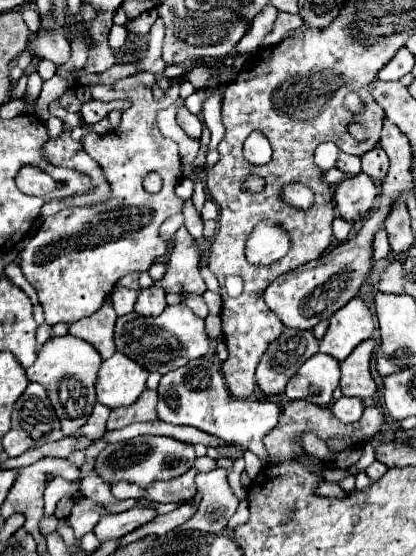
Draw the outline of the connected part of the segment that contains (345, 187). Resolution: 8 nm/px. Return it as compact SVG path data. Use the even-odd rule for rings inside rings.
M366 173L346 177L336 187L336 205L338 205L340 217L344 221L362 219L368 211L374 209L376 195L378 195L378 189Z

